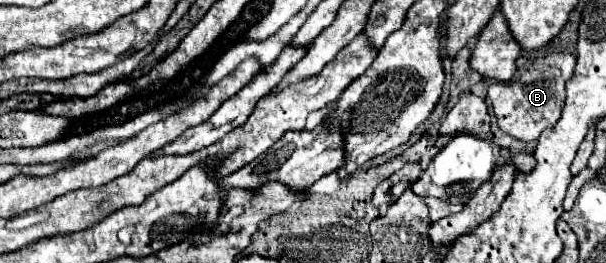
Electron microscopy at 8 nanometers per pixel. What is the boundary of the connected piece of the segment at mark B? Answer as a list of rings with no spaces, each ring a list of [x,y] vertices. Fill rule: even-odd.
[[[552,53],[542,59],[536,59],[530,69],[512,83],[492,83],[488,87],[488,97],[494,107],[494,115],[498,119],[498,127],[520,139],[520,141],[536,141],[540,133],[552,127],[560,119],[560,111],[564,105],[564,83],[572,77],[576,67],[576,57],[570,53]]]

